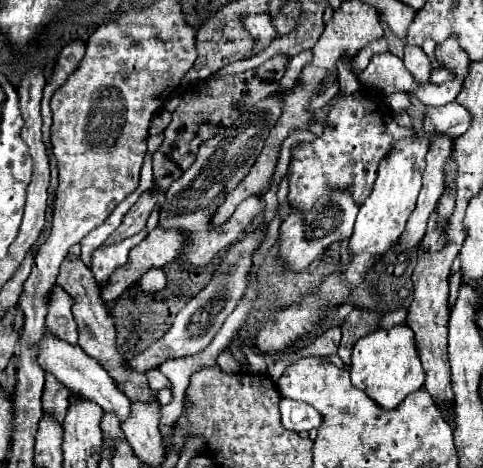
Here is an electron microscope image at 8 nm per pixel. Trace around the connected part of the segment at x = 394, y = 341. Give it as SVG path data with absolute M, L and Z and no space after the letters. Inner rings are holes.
M398 324L390 330L376 328L374 332L362 336L352 350L350 376L352 384L364 390L376 404L382 408L396 408L408 394L424 386L424 368L414 340L414 330L406 324Z

